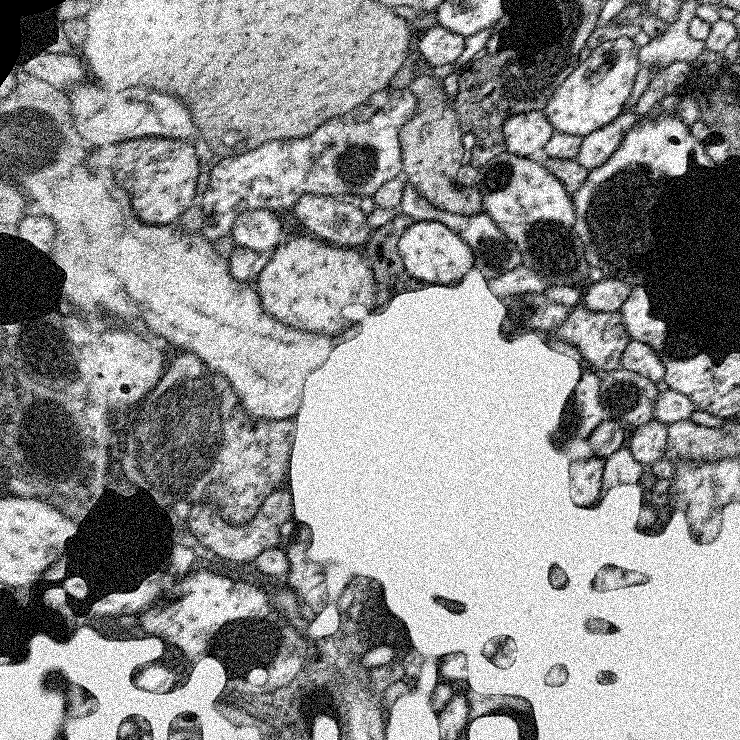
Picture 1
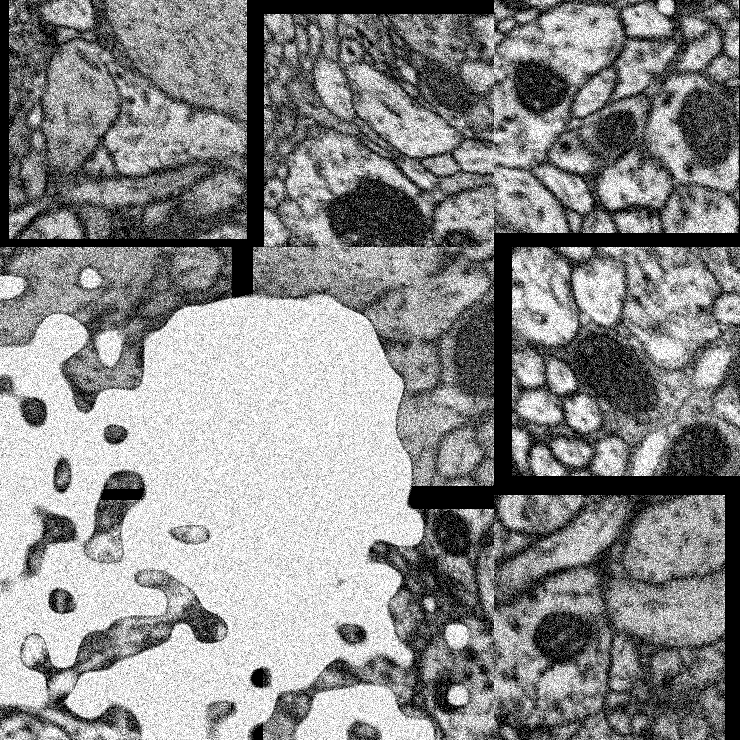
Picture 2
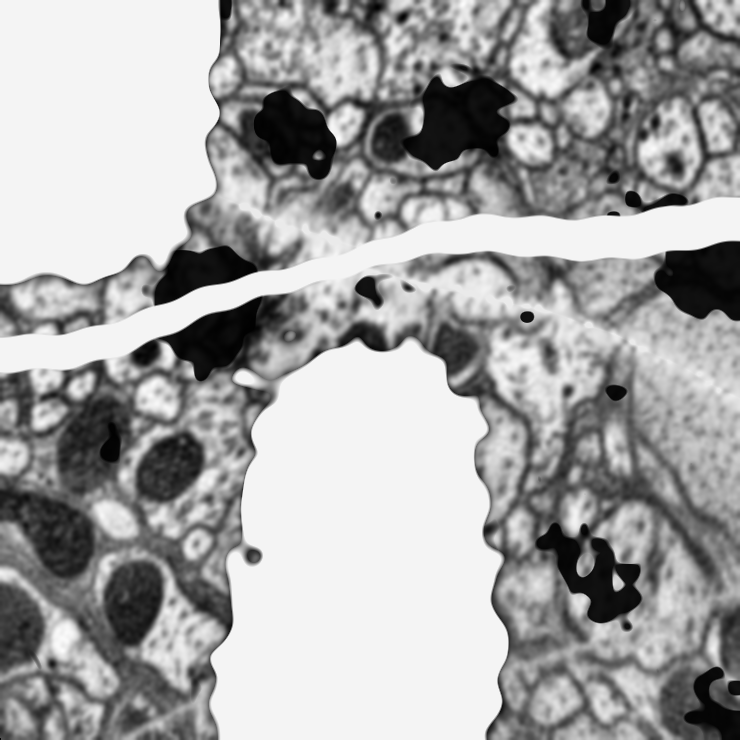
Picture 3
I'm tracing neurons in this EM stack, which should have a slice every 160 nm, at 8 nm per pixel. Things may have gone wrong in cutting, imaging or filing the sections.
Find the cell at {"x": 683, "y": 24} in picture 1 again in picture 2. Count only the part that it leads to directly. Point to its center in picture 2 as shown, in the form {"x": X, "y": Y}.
{"x": 332, "y": 88}

